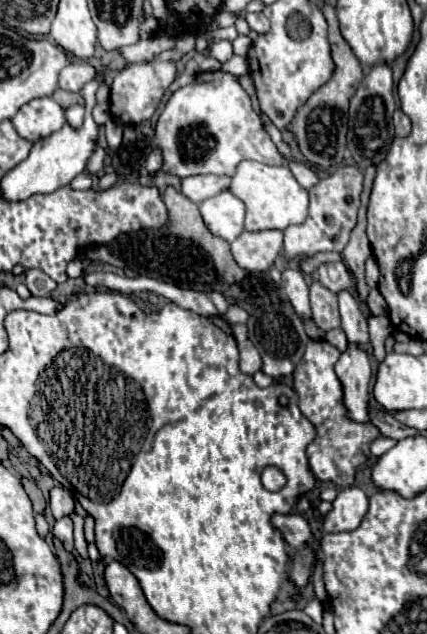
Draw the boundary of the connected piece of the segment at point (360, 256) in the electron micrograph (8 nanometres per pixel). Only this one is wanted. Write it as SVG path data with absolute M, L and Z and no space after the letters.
M375 165L365 169L365 183L363 183L363 193L361 193L361 207L359 207L359 221L351 233L351 239L347 243L347 247L343 249L343 257L347 267L351 269L355 281L357 281L357 291L361 295L361 299L367 299L367 285L363 279L365 273L365 259L371 255L371 247L369 247L369 239L365 235L365 211L367 211L367 201L369 201L369 193L371 193L371 185L375 179Z

